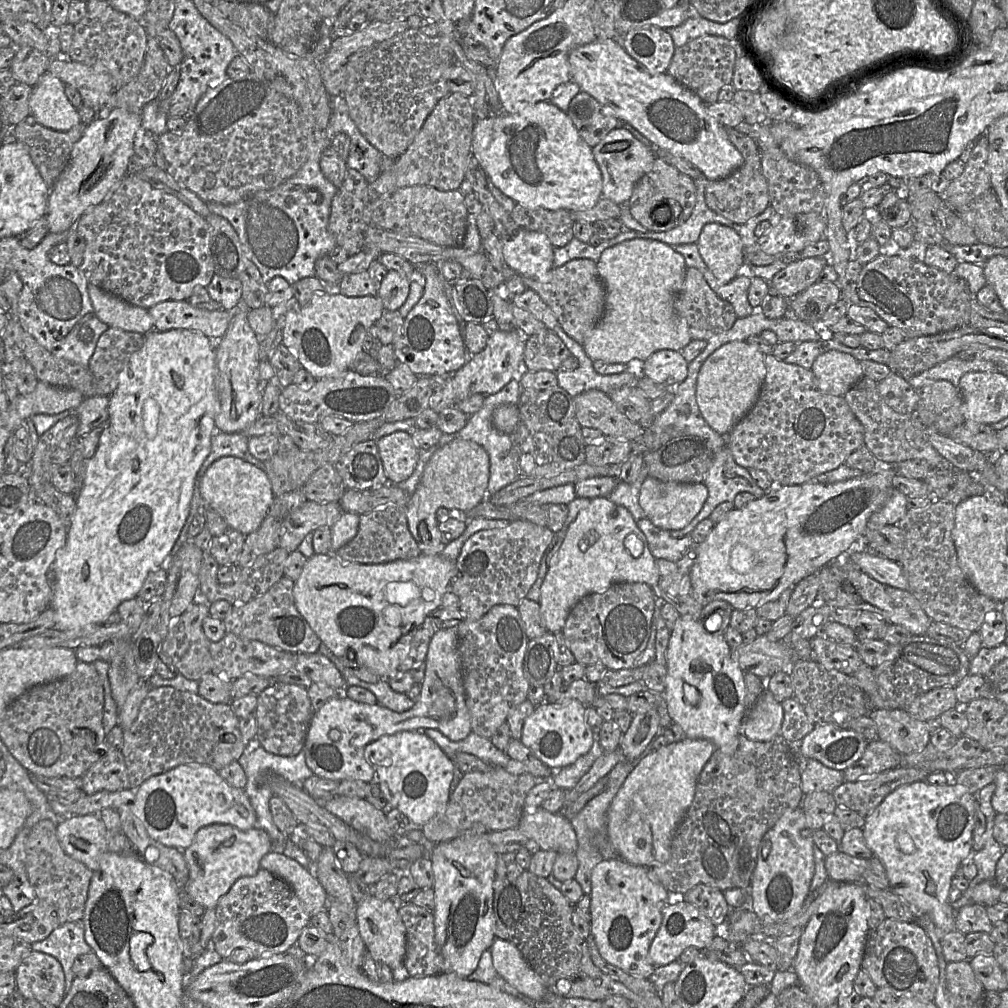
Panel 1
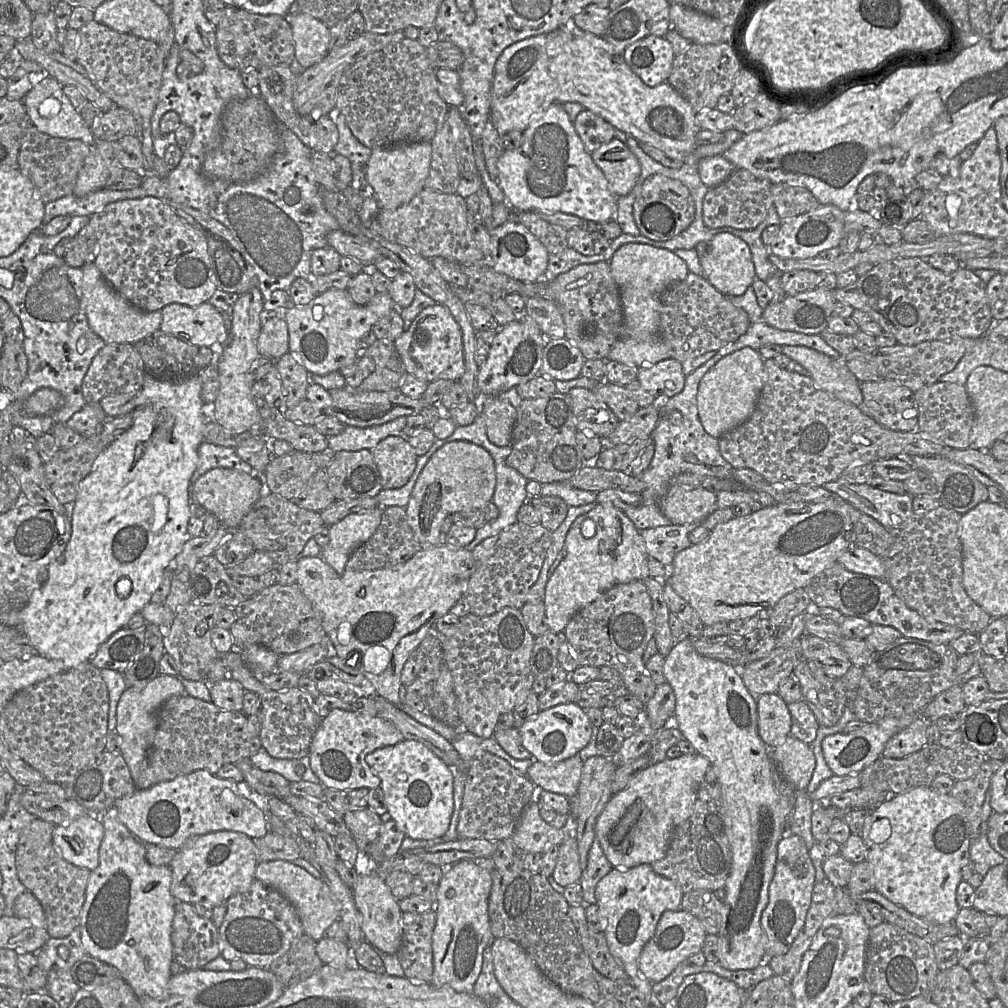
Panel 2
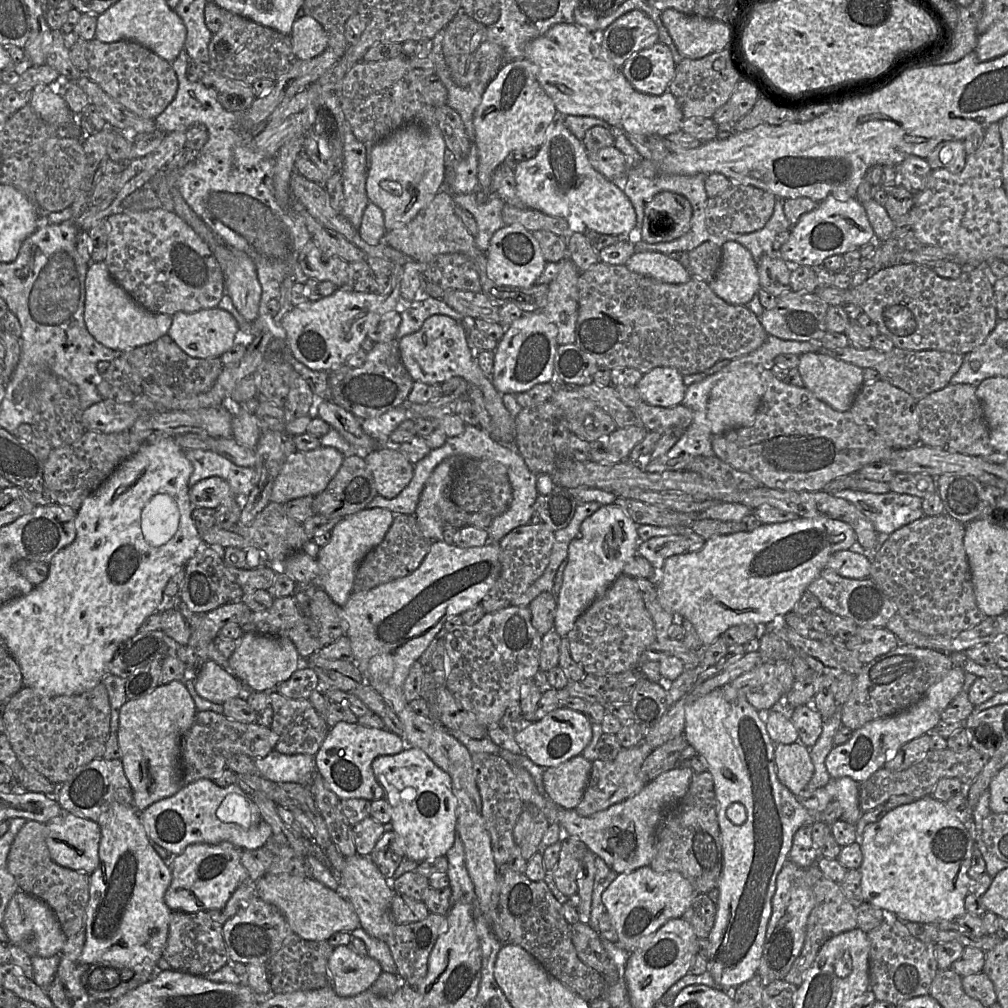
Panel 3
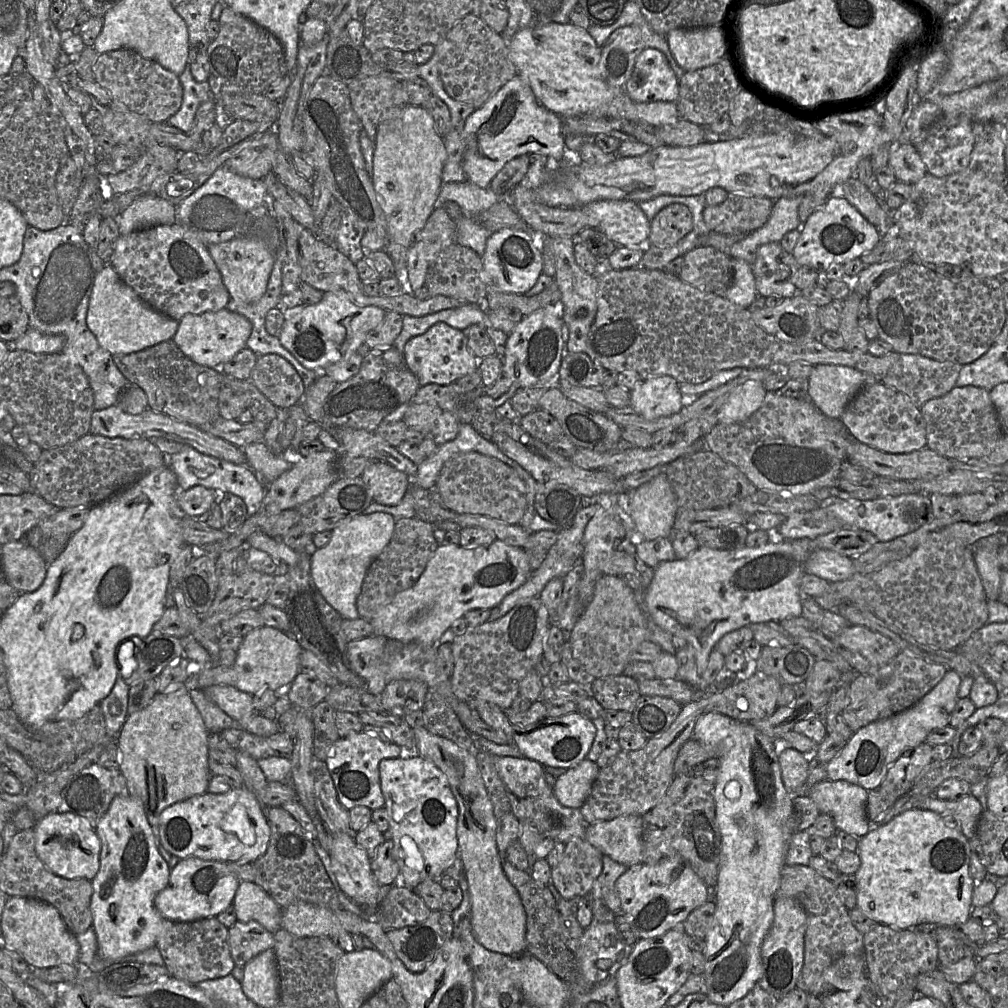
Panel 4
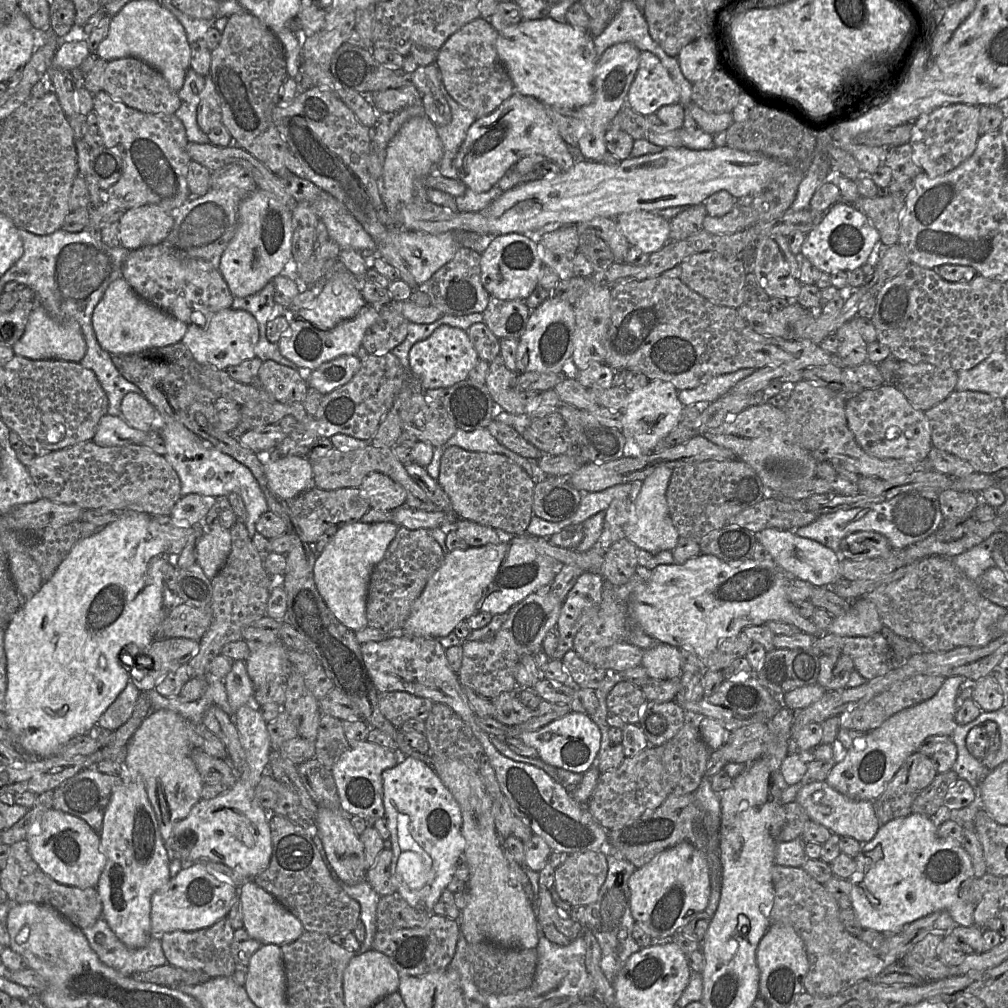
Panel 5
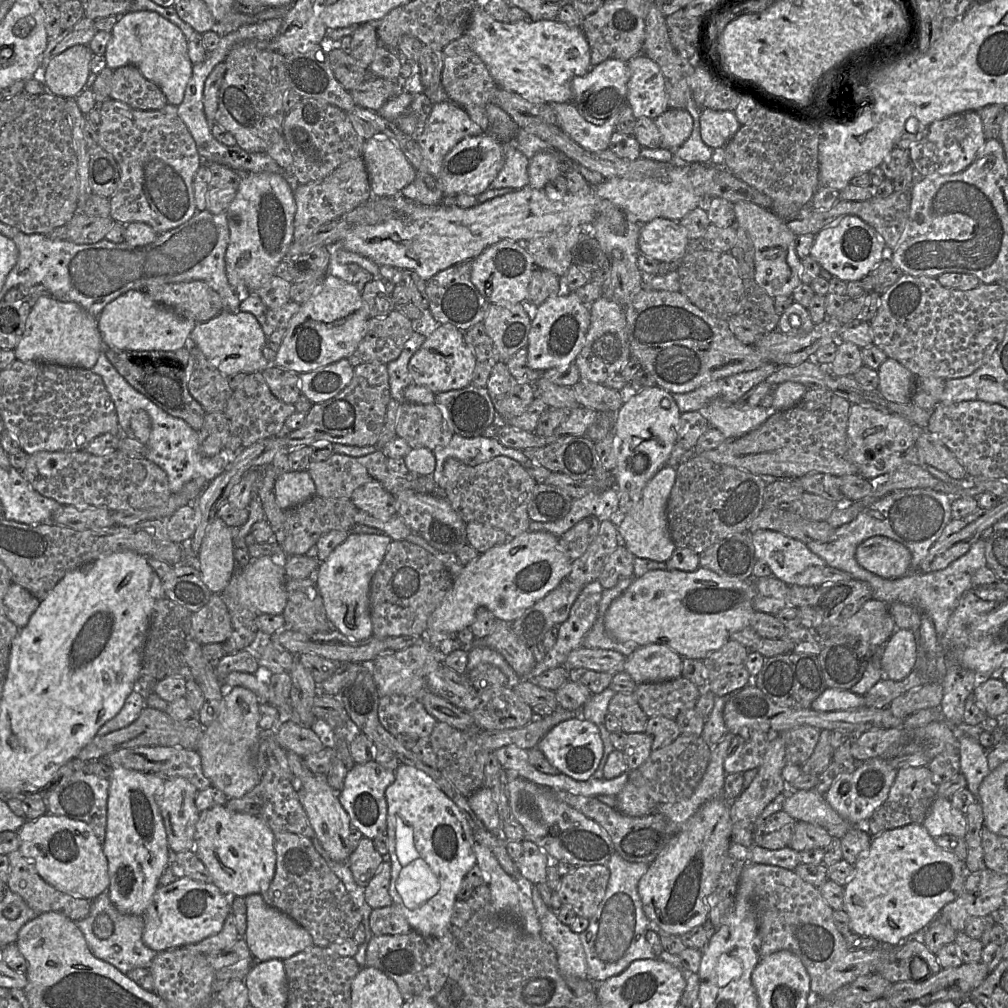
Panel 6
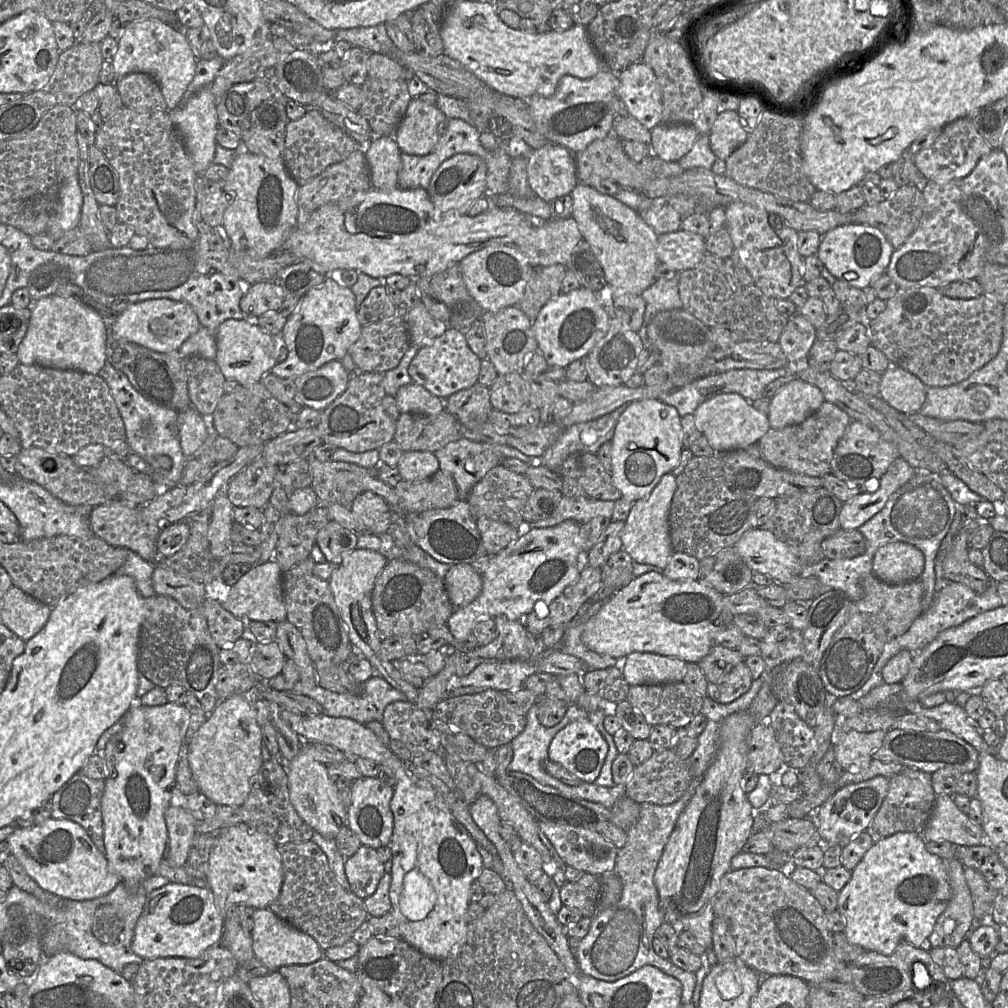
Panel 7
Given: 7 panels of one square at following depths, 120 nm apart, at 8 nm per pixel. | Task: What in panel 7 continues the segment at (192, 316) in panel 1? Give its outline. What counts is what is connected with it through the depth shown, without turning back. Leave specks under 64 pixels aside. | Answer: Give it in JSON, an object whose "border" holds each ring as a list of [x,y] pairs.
{"border":[[[244,319],[223,321],[217,329],[215,338],[217,344],[215,362],[227,380],[236,380],[239,384],[261,381],[262,377],[278,362],[273,336]]]}

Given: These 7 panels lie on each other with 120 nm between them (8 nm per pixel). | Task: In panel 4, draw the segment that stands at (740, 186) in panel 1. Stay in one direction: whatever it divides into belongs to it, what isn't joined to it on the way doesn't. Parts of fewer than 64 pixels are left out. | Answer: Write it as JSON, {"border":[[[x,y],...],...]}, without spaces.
{"border":[[[735,192],[715,206],[704,209],[704,220],[711,231],[720,234],[750,234],[764,226],[772,213],[774,200]]]}

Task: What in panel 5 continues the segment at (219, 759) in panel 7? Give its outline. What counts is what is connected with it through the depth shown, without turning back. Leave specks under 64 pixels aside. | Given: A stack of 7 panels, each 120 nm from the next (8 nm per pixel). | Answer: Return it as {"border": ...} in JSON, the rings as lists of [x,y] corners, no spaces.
{"border":[[[235,660],[232,664],[230,672],[226,675],[225,679],[226,692],[228,696],[229,704],[233,710],[233,720],[234,713],[243,705],[252,704],[254,699],[255,687],[247,673],[245,662],[242,660]]]}

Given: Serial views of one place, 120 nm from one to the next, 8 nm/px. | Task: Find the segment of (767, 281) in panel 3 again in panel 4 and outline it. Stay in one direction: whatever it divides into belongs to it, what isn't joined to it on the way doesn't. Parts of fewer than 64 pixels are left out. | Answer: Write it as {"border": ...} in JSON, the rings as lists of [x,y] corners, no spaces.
{"border":[[[780,242],[761,245],[752,266],[757,295],[793,297],[798,293],[795,276],[799,267],[792,253],[785,251]]]}

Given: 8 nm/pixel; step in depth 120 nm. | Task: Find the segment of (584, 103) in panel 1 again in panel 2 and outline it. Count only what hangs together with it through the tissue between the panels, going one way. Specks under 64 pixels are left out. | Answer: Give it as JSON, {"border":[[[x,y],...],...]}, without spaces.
{"border":[[[588,109],[578,114],[574,127],[589,153],[595,152],[615,138],[616,128]]]}

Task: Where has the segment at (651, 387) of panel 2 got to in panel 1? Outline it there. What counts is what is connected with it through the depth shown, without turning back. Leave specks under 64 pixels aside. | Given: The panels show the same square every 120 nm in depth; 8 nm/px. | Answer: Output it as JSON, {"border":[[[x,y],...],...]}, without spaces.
{"border":[[[658,350],[644,361],[642,375],[673,389],[687,376],[688,362],[681,351]]]}

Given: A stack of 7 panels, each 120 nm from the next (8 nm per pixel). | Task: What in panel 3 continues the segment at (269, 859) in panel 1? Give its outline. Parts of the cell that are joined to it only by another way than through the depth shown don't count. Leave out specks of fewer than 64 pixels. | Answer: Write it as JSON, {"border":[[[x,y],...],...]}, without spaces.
{"border":[[[265,874],[255,881],[255,887],[257,896],[276,907],[292,931],[306,940],[328,941],[337,932],[352,932],[361,927],[351,903],[313,877]]]}

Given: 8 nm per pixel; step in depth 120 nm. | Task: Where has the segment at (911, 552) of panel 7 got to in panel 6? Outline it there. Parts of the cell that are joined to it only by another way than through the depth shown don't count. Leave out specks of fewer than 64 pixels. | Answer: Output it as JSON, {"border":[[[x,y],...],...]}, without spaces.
{"border":[[[873,536],[860,543],[855,553],[859,565],[885,579],[905,576],[912,555],[903,544],[886,536]]]}

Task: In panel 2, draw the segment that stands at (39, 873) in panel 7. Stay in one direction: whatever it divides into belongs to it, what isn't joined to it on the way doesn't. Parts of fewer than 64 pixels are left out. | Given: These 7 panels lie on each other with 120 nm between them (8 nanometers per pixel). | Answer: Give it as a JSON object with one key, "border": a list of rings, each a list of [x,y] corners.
{"border":[[[85,815],[70,823],[55,826],[53,844],[71,864],[90,872],[99,865],[99,848],[104,826],[99,815]]]}

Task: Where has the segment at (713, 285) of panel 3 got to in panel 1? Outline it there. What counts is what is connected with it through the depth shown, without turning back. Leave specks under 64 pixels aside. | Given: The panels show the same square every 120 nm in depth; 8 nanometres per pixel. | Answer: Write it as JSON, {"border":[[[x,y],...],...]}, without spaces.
{"border":[[[707,223],[696,244],[703,261],[720,282],[728,283],[744,271],[744,245],[731,227]]]}

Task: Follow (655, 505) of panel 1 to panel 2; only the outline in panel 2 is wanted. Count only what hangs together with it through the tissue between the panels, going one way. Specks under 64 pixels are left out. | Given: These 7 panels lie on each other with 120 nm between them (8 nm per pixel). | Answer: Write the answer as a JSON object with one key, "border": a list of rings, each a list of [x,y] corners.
{"border":[[[672,485],[662,501],[661,510],[672,524],[703,521],[714,512],[716,493],[706,488],[685,489]]]}

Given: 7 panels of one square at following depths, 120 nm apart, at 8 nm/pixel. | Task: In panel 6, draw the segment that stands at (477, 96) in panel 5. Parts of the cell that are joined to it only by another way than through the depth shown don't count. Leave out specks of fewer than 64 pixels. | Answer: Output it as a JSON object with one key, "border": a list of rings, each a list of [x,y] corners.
{"border":[[[466,33],[450,42],[442,50],[443,70],[442,85],[450,101],[463,108],[471,120],[478,124],[483,133],[488,132],[488,116],[486,106],[491,102],[491,91],[498,87],[481,58],[470,46],[470,38]]]}

